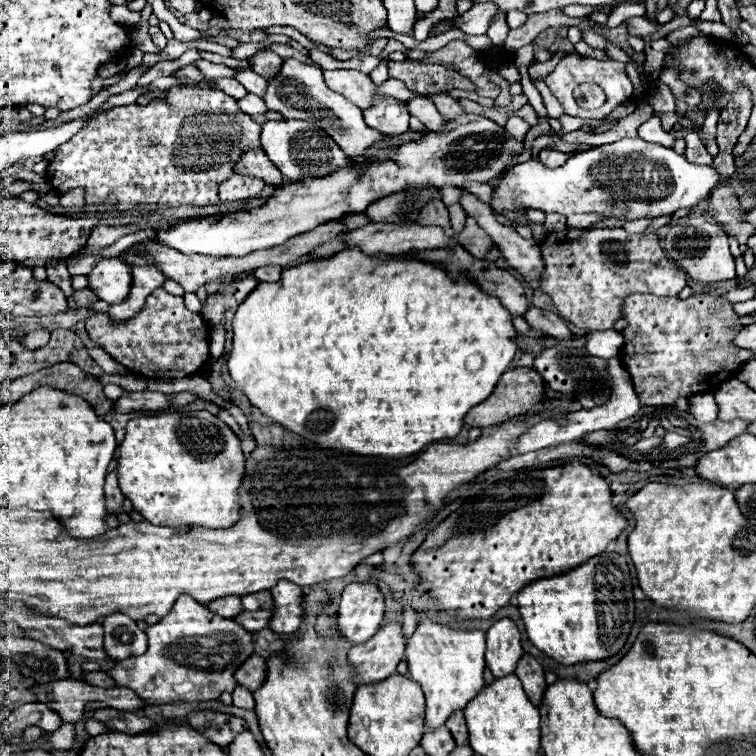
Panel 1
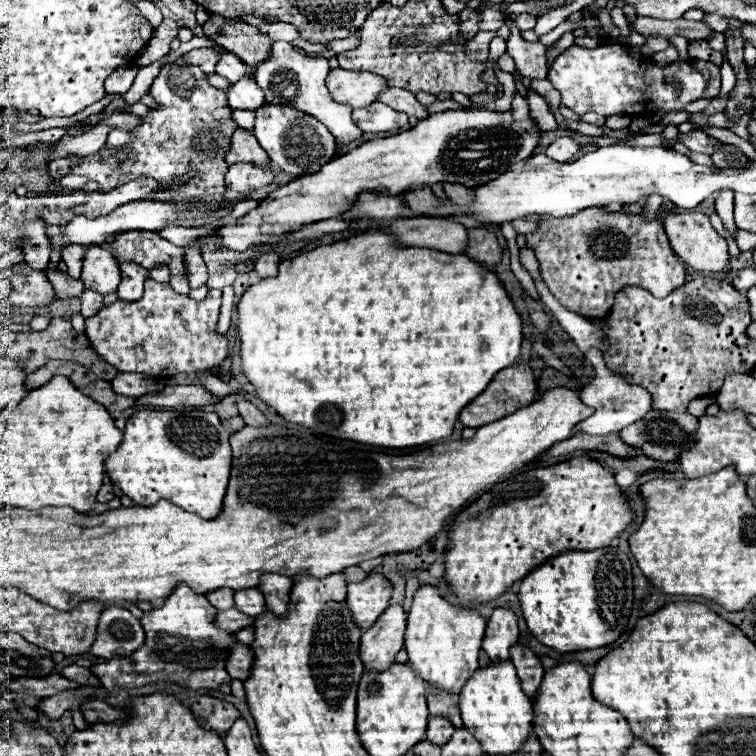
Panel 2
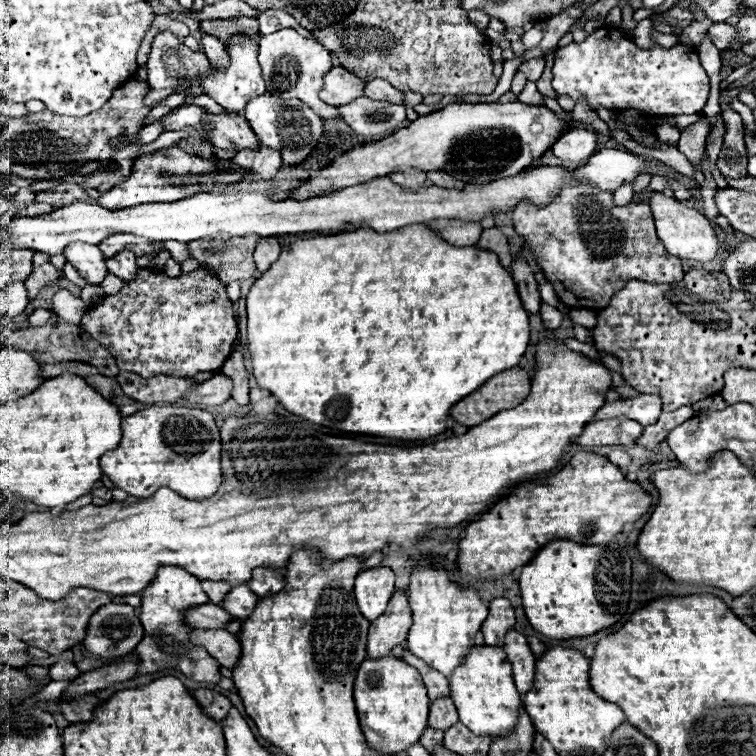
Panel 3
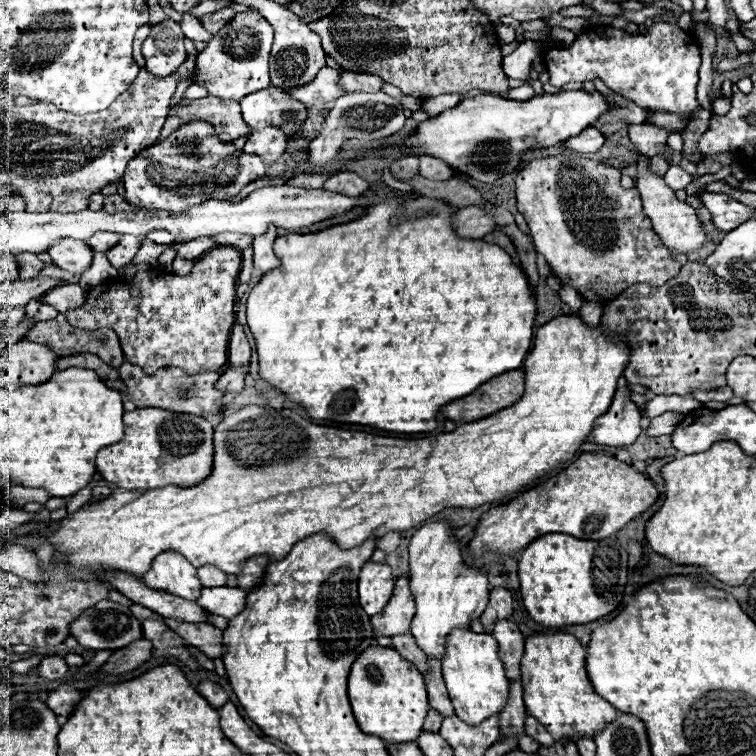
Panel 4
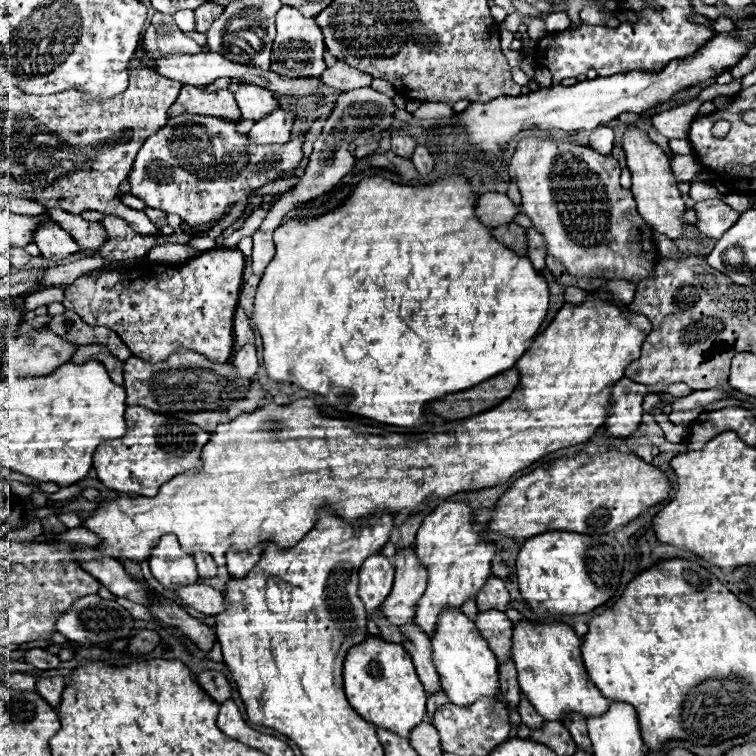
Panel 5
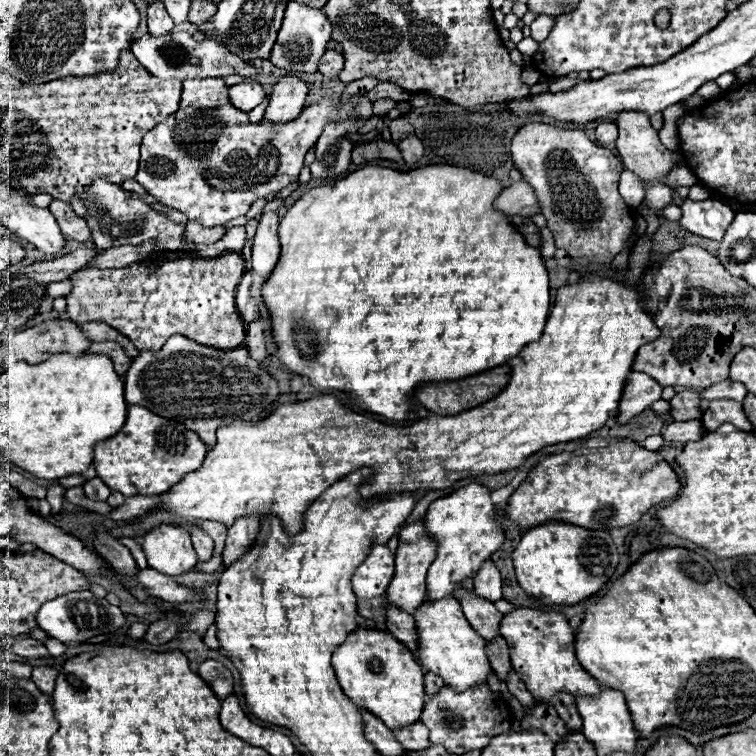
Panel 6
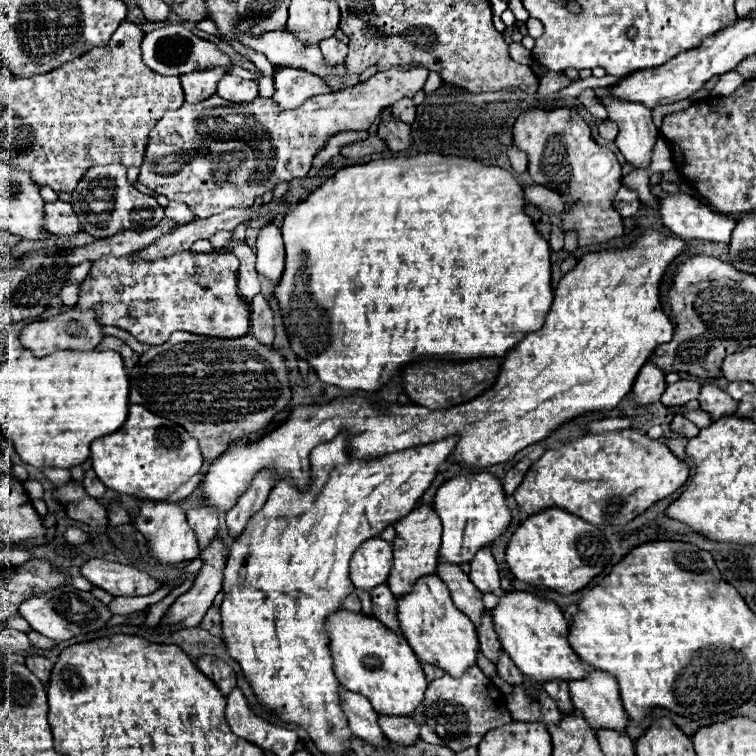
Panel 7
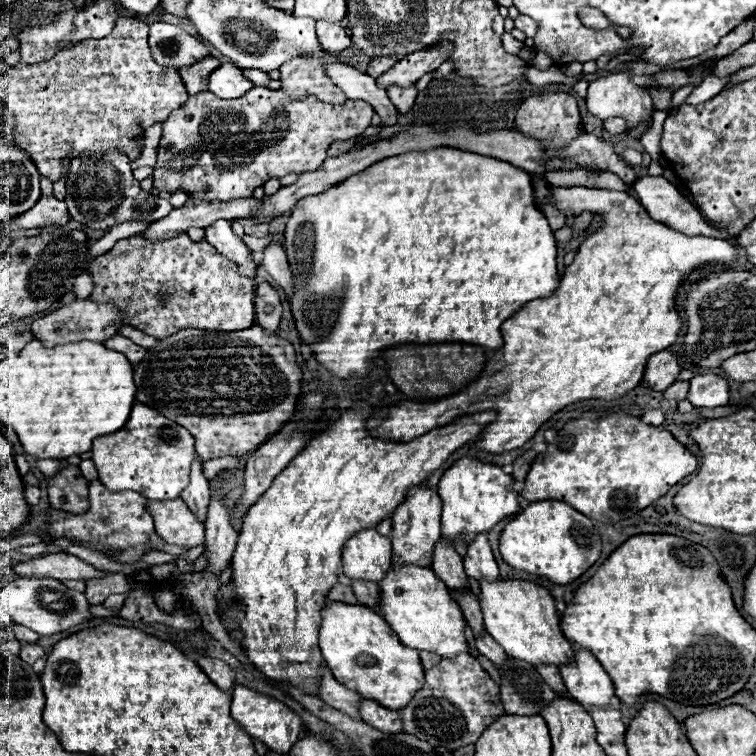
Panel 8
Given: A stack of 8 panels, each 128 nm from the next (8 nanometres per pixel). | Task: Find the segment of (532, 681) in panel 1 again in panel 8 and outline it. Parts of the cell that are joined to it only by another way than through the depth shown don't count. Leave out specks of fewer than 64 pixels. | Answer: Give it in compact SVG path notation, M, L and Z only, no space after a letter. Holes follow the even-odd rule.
M440 538L440 542L434 548L432 570L448 588L456 592L468 590L468 576L464 572L462 558L456 554L454 548L450 548L450 544L444 538Z

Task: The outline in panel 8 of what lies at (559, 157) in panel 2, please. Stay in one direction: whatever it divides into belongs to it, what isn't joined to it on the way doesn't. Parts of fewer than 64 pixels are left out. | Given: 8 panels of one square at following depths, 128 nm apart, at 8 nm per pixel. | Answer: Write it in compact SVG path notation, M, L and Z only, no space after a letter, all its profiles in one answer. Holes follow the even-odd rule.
M608 118L608 120L604 120L604 130L608 130L614 136L624 134L626 132L626 122L622 118Z

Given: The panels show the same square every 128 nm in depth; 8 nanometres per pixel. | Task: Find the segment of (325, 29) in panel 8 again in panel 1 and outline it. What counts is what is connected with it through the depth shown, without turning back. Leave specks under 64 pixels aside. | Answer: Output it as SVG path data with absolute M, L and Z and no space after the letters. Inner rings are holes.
M412 98L406 102L406 108L410 112L410 116L416 116L430 132L440 132L446 118L442 118L442 114L436 110L436 106L432 104L432 100L428 98Z

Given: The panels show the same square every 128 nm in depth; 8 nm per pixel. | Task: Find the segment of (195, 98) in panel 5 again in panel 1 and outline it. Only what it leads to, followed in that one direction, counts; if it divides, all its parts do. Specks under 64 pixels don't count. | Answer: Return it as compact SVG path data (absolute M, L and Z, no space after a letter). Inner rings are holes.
M250 150L250 152L246 152L238 160L238 164L234 166L234 172L242 174L242 176L260 178L266 186L276 186L276 188L284 186L280 170L268 160L268 156L264 156L262 150Z

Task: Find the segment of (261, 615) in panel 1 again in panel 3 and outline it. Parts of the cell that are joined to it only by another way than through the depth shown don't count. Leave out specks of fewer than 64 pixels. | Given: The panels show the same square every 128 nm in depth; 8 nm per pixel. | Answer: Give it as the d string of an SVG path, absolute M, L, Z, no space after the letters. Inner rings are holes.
M204 604L204 606L190 608L186 612L186 618L188 618L188 624L192 624L192 628L214 628L214 630L226 628L228 620L232 622L232 616L216 604Z

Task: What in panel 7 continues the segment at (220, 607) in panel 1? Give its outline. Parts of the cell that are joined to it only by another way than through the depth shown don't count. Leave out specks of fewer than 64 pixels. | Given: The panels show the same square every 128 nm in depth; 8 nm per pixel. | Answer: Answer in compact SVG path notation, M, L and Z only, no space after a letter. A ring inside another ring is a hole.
M192 506L188 512L188 524L192 526L192 530L196 532L196 538L198 538L198 544L200 544L200 550L208 548L210 542L216 538L216 532L218 532L218 516L204 508L204 506Z

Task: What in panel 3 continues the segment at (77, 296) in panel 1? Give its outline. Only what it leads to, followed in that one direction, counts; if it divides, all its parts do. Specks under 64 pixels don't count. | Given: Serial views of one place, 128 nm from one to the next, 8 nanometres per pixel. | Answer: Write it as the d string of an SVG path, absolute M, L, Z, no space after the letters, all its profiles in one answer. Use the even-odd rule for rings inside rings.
M40 252L34 254L34 272L30 274L30 280L26 282L26 288L28 288L29 305L27 305L24 314L29 316L35 307L32 301L38 294L40 290L48 288L52 282L60 280L60 272L52 266L50 262L50 256L44 256Z

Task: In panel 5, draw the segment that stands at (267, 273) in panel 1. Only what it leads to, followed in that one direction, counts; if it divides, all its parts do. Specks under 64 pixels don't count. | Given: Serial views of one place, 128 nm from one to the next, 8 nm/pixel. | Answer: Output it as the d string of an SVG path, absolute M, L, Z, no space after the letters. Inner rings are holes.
M358 88L352 92L342 92L336 100L336 106L332 110L332 114L328 116L322 134L318 136L318 140L314 142L314 150L310 154L308 166L304 176L300 178L300 182L296 184L294 190L290 190L280 202L276 202L264 218L264 222L260 224L260 228L254 232L252 240L254 240L254 252L252 252L252 270L256 276L262 276L266 266L272 262L274 258L274 242L272 242L272 234L274 230L282 224L282 218L292 210L292 206L298 206L300 202L310 200L312 196L320 196L330 192L340 178L344 178L350 170L348 170L348 144L358 138L362 132L366 134L380 134L384 130L392 128L394 122L394 112L398 108L394 106L392 98L376 92L374 88Z

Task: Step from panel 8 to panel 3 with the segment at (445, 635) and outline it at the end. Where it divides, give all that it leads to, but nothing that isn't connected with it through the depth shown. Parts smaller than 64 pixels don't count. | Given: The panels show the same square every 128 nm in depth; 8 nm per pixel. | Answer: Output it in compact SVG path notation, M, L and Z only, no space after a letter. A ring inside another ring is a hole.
M472 648L472 652L464 658L464 664L452 672L450 690L450 696L460 714L460 722L478 736L502 738L508 736L518 724L522 696L514 686L512 666L502 648Z

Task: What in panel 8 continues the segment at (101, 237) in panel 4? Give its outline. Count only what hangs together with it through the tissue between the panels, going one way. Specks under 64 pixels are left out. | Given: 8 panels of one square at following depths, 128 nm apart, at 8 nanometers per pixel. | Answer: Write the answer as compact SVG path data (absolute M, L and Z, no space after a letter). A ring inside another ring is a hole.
M42 196L40 202L36 202L32 210L14 220L14 224L18 224L20 228L44 228L44 226L64 226L68 220L70 214L64 202L56 200L54 196L50 198Z

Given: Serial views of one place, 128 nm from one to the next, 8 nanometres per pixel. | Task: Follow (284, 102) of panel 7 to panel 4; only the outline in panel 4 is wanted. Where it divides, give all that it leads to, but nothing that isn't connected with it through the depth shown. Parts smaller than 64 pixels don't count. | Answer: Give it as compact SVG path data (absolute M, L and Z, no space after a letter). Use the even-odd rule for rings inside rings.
M264 128L260 132L252 132L244 144L244 154L262 156L268 166L272 166L286 150L286 136L280 128Z

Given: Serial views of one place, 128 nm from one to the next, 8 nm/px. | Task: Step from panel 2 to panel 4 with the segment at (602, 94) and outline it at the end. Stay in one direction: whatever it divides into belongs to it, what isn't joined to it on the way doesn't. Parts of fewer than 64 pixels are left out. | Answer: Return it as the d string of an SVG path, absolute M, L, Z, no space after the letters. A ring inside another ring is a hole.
M656 22L648 34L628 34L610 26L596 26L574 40L570 48L550 48L544 54L550 84L562 88L570 82L602 80L612 92L636 102L646 110L692 112L698 110L696 84L700 68L700 48L690 32L670 22Z

